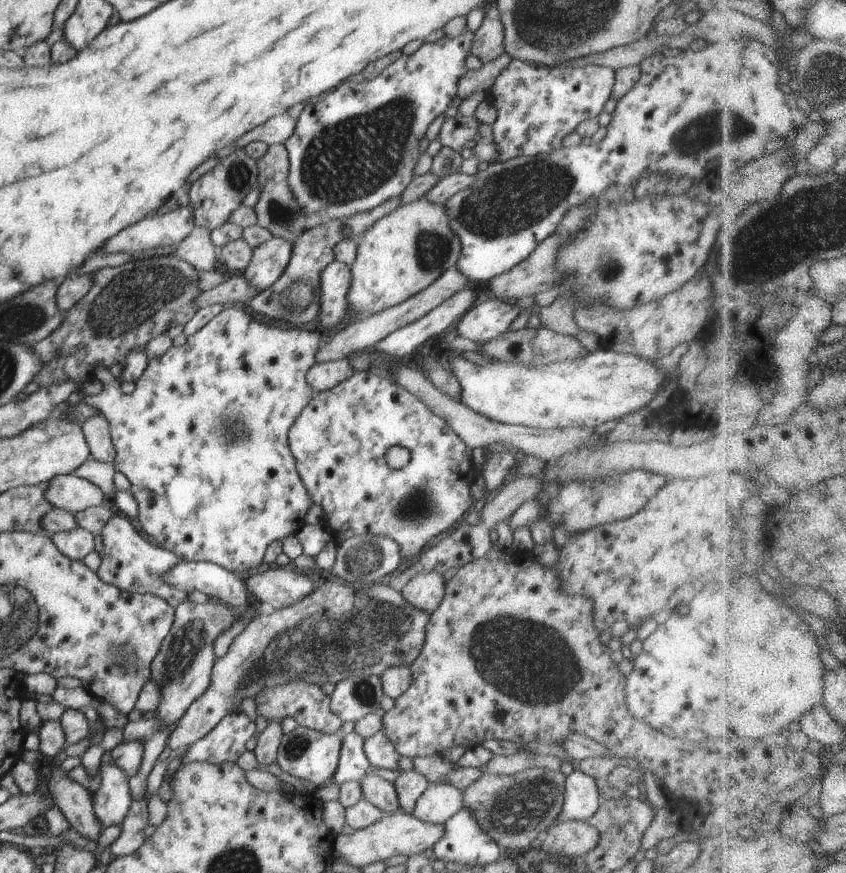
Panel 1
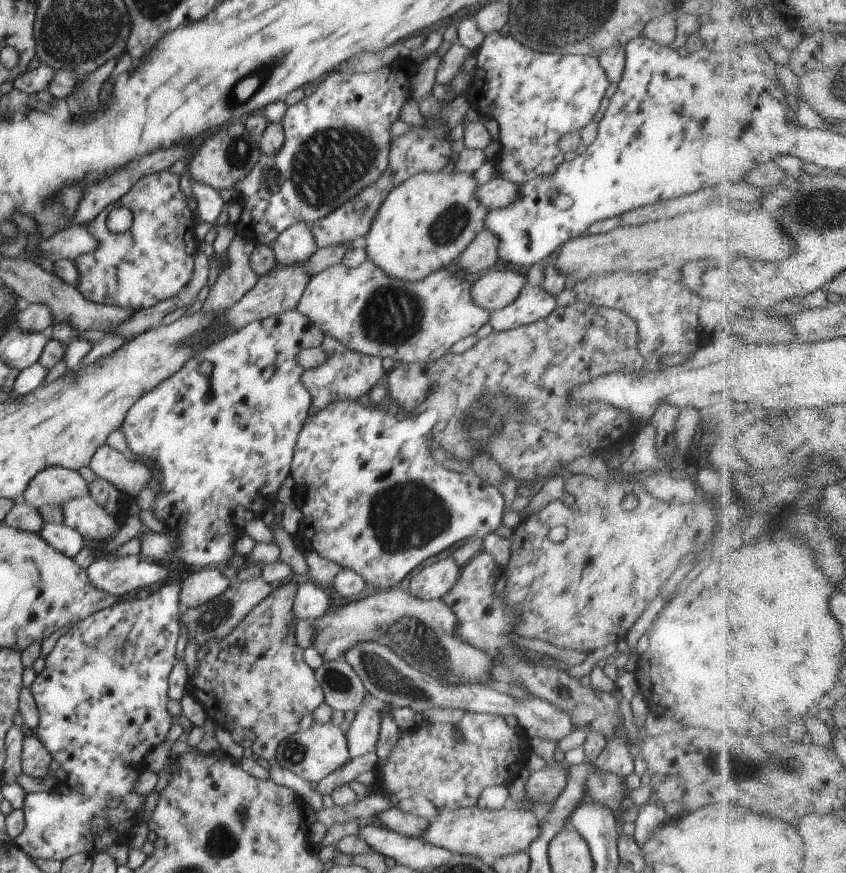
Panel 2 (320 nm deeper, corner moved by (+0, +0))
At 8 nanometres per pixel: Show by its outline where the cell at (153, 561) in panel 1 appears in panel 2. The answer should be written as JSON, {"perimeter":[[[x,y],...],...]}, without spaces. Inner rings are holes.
{"perimeter":[[[90,494],[63,502],[63,523],[84,538],[106,542],[120,529],[123,521],[109,515]]]}

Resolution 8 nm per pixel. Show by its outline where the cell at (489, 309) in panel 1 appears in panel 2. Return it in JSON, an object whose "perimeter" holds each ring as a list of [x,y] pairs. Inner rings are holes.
{"perimeter":[[[528,284],[512,304],[491,313],[489,323],[494,331],[509,331],[546,318],[556,307],[555,296],[544,286]]]}

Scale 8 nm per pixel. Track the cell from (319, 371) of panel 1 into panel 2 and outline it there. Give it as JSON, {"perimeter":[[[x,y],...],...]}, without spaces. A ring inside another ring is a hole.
{"perimeter":[[[325,336],[320,347],[325,352],[324,364],[304,371],[301,376],[301,383],[311,394],[310,417],[318,414],[321,409],[325,409],[332,403],[356,401],[360,396],[369,394],[372,386],[378,384],[378,380],[385,373],[381,358],[350,350],[334,337]]]}

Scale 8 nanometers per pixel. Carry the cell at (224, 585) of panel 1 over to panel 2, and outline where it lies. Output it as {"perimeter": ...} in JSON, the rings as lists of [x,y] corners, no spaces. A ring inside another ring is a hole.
{"perimeter":[[[140,554],[128,555],[114,560],[96,559],[85,571],[90,584],[93,584],[98,590],[118,598],[130,597],[150,584],[162,584],[172,580],[167,563],[144,560]]]}

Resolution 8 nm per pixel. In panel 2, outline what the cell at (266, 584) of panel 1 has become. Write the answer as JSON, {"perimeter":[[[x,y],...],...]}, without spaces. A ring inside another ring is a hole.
{"perimeter":[[[216,568],[194,569],[194,572],[180,585],[179,602],[187,608],[206,604],[222,594],[222,591],[228,588],[229,582],[230,580],[224,578]]]}

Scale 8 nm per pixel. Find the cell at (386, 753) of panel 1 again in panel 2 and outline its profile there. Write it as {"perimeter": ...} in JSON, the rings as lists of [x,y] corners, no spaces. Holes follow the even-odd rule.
{"perimeter":[[[362,704],[356,709],[349,731],[345,734],[351,759],[375,750],[380,723],[380,712],[373,710],[370,706]]]}

